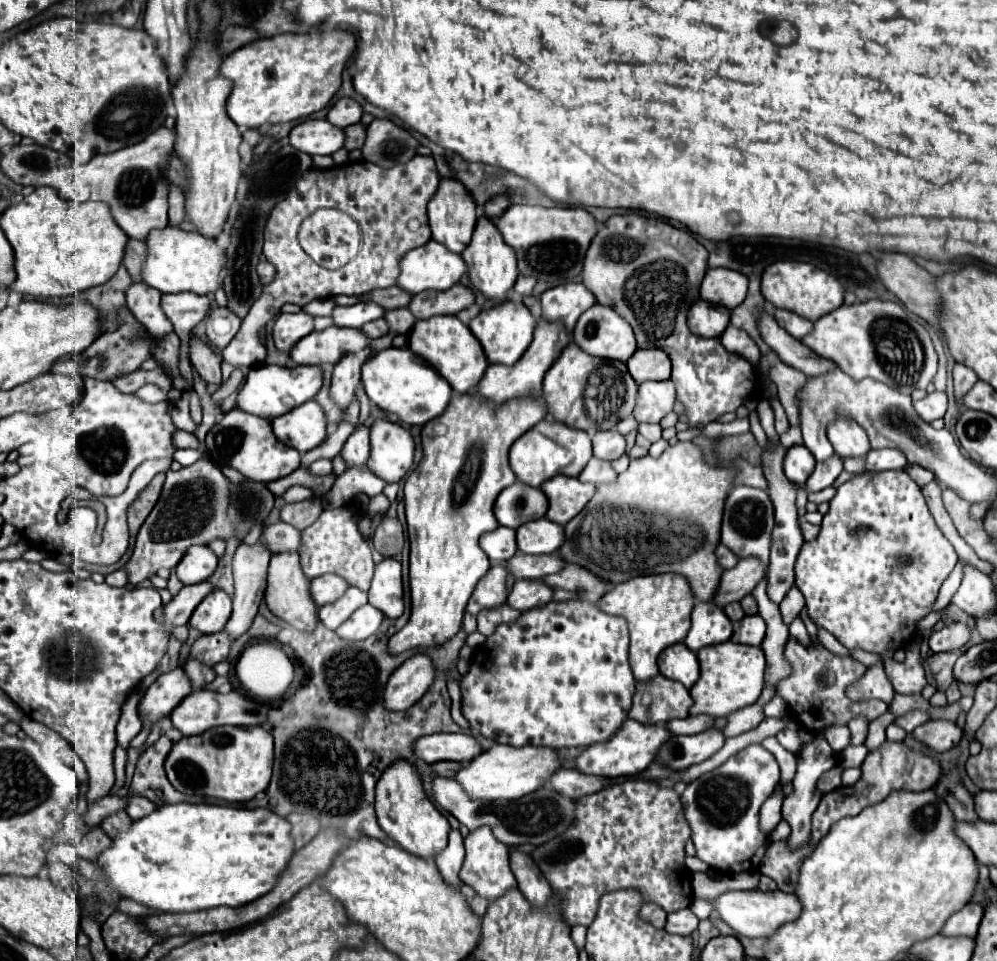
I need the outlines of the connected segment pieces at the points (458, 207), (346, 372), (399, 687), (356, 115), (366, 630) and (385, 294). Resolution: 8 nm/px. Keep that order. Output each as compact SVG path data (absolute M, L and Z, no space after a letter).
M440 179L440 187L436 195L428 203L428 219L432 227L432 239L444 245L446 249L450 249L452 253L462 253L472 239L478 215L476 215L476 205L462 183L454 179Z
M372 345L364 347L358 353L350 353L346 357L342 357L336 365L334 365L334 373L332 373L332 385L330 385L330 397L342 405L348 407L352 397L354 397L354 389L360 383L360 367L362 363L374 353Z
M426 655L406 659L388 679L384 689L384 705L390 711L410 709L432 685L434 669Z
M340 99L336 101L336 105L328 111L328 121L340 129L358 123L362 117L362 107L354 101L354 99Z
M364 605L356 613L352 613L352 617L346 619L336 629L336 633L348 641L362 641L362 639L374 635L378 631L378 627L382 625L382 621L384 621L382 611L378 611L372 605Z
M386 287L386 289L376 289L374 293L366 293L360 297L360 301L374 301L384 309L398 309L406 307L410 303L412 295L404 293L400 287Z

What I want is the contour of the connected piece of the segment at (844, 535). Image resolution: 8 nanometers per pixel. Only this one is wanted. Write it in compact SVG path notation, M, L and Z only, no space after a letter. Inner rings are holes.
M882 471L882 473L864 473L864 475L858 475L846 483L842 483L838 487L838 493L834 495L834 499L830 501L830 509L828 513L824 515L822 519L822 525L820 525L820 533L818 537L820 539L814 547L814 541L806 541L798 553L798 559L796 559L796 585L798 589L802 591L802 595L806 597L806 609L808 609L808 615L812 617L812 621L818 625L818 627L824 627L826 631L830 631L844 647L860 647L864 651L870 651L870 653L882 653L886 649L900 649L904 645L908 645L912 639L914 639L914 633L916 633L916 623L928 615L930 611L930 605L936 601L936 595L940 591L940 585L944 583L944 579L950 575L950 571L954 569L954 565L958 563L958 555L954 551L954 547L948 543L948 539L942 535L942 531L938 529L938 525L934 523L934 517L930 515L928 507L926 507L926 501L922 497L922 491L920 487L906 475L906 471ZM898 555L908 555L912 557L912 563L906 565L906 567L900 567L896 563Z

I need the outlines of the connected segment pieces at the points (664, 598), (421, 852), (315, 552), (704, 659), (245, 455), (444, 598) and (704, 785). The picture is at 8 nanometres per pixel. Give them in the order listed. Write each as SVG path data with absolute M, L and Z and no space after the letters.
M664 573L664 575L636 577L626 583L614 585L598 601L598 607L602 607L602 611L606 613L626 619L630 631L630 667L634 679L642 683L642 681L650 681L660 673L656 665L660 651L674 643L684 641L690 629L690 613L694 607L694 597L688 581L682 575Z
M396 761L390 765L380 781L376 783L376 817L382 831L402 849L408 853L422 857L422 859L434 859L442 849L446 849L450 823L448 819L428 801L420 775L416 769L406 761Z
M344 505L334 509L324 509L322 515L302 531L302 545L300 545L300 563L302 571L308 579L314 579L318 575L334 573L346 579L348 585L354 585L362 591L370 587L372 573L374 573L374 561L372 551L368 545L368 539L360 531L360 519L366 513L358 505Z
M726 641L702 647L696 655L700 661L700 679L690 689L690 695L694 699L690 715L706 713L710 717L726 717L732 711L756 703L764 687L764 671L766 671L762 647L748 647Z
M238 407L228 411L210 429L210 433L206 435L206 451L208 451L208 457L212 459L212 463L216 463L220 467L222 465L234 467L244 477L262 481L262 483L270 483L274 479L286 477L300 467L300 453L296 449L284 445L282 441L278 441L278 437L272 431L270 419L250 415Z
M454 395L446 407L446 411L424 425L422 429L422 449L424 459L414 469L414 473L406 479L404 485L404 503L406 503L406 523L408 539L410 539L410 601L412 613L408 623L390 637L388 653L398 655L418 647L440 647L448 643L462 627L462 617L466 603L476 587L476 583L488 573L490 563L486 553L480 549L478 539L486 531L494 531L498 521L492 513L494 501L502 489L516 481L508 465L508 449L510 445L522 437L528 429L532 429L538 421L544 419L544 411L540 401L522 399L508 401L502 407L486 405L486 401L478 401L478 397Z
M750 745L718 769L704 773L686 785L680 795L680 803L692 829L696 857L720 873L758 869L772 843L772 835L760 831L760 807L778 783L780 769L774 755L762 745Z

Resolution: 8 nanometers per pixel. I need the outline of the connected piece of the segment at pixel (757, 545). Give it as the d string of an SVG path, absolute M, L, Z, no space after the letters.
M732 487L724 503L724 517L722 517L722 537L720 543L726 545L738 559L758 557L768 569L768 557L772 547L772 529L774 529L774 507L766 491L754 487Z

